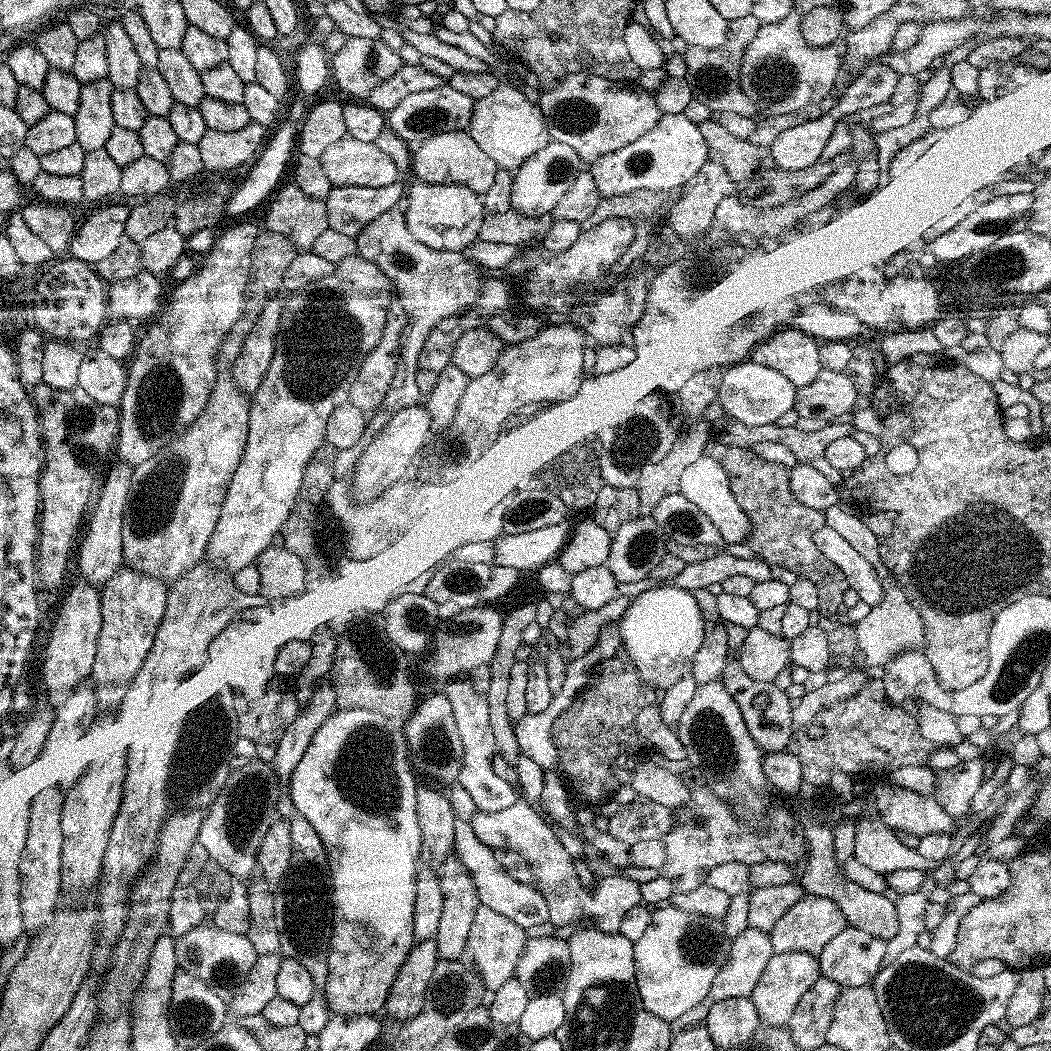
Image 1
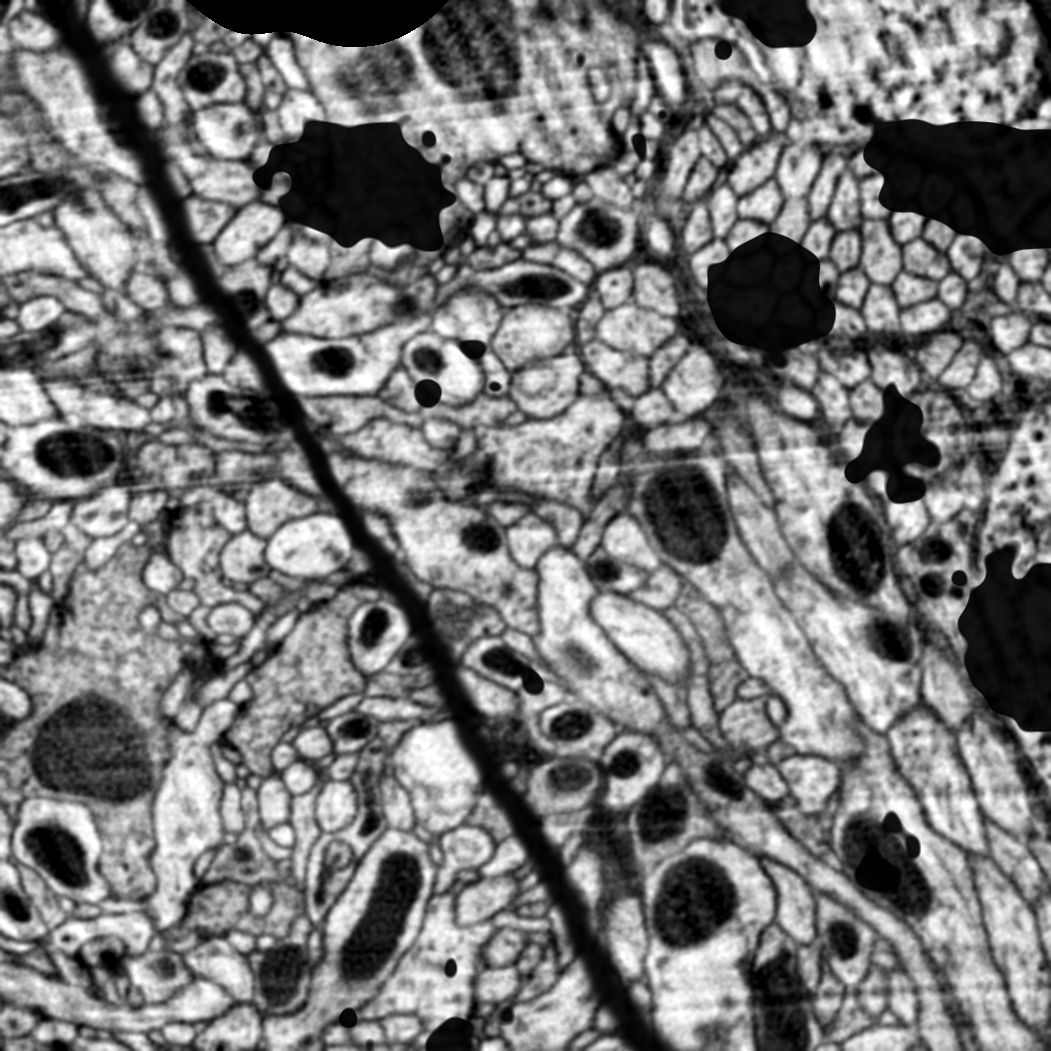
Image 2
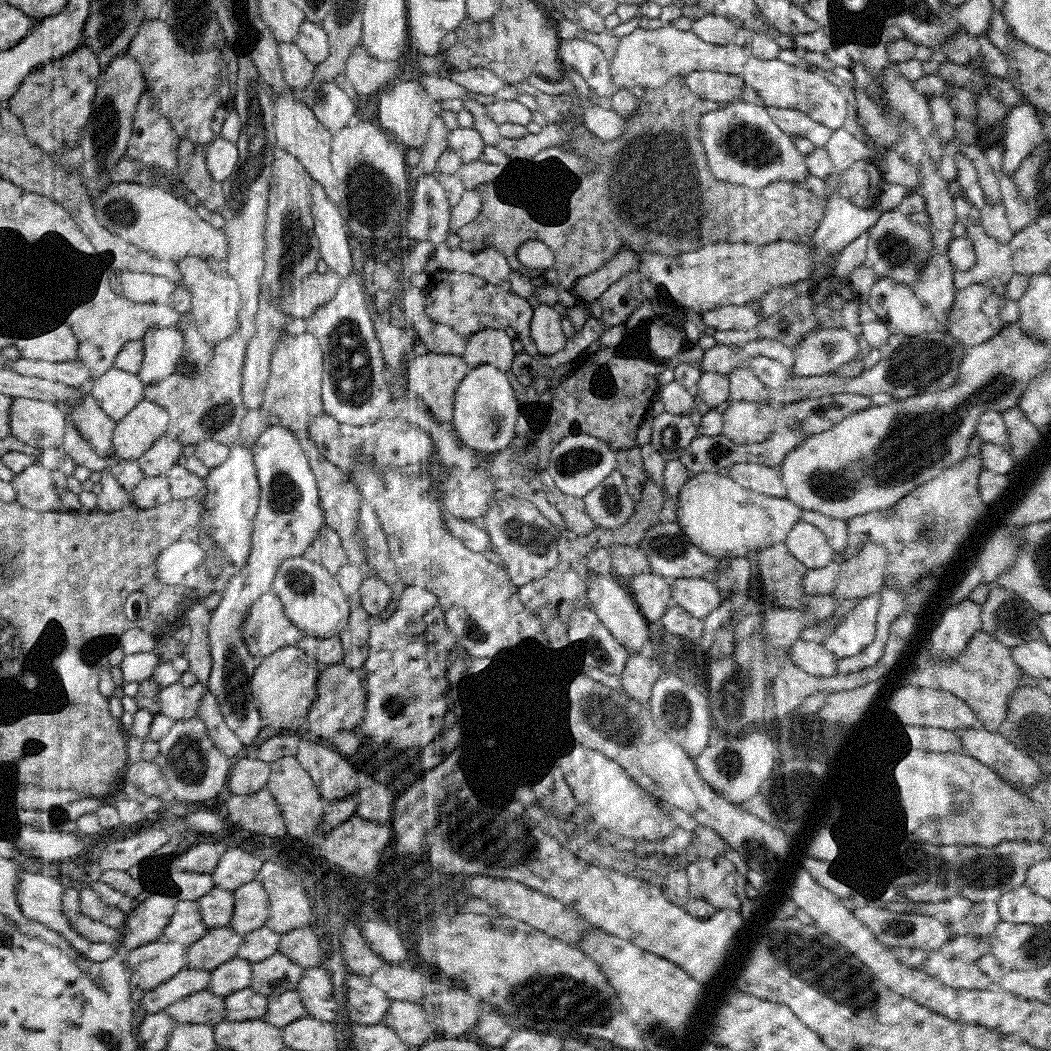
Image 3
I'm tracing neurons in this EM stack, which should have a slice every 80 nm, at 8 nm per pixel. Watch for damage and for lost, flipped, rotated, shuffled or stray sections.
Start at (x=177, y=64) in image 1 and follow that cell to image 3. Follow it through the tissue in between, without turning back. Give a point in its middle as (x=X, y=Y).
(x=219, y=945)

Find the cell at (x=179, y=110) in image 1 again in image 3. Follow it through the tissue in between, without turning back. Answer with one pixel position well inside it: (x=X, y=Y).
(x=258, y=946)

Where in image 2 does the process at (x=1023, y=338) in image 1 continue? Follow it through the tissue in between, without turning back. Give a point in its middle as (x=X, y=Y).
(x=33, y=559)

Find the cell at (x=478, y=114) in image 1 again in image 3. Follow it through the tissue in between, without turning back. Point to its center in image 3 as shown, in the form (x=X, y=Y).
(x=266, y=629)

